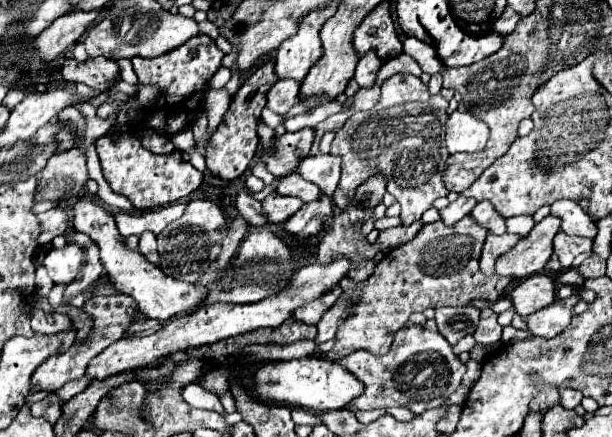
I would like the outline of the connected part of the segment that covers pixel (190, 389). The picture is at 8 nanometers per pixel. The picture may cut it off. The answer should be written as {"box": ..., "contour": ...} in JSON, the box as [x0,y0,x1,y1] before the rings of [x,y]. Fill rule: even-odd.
{"box":[182,383,226,415],"contour":[[[196,383],[188,385],[188,387],[182,391],[182,397],[184,397],[184,401],[186,401],[188,405],[192,405],[192,407],[208,409],[208,411],[216,411],[216,413],[220,413],[220,415],[226,415],[226,413],[224,413],[224,407],[222,407],[222,403],[220,403],[220,399],[218,399],[218,395],[204,391],[204,389],[202,389],[200,385],[196,385]]]}

